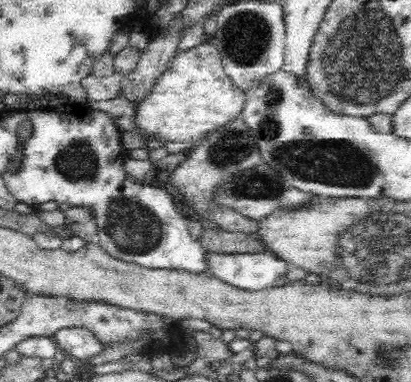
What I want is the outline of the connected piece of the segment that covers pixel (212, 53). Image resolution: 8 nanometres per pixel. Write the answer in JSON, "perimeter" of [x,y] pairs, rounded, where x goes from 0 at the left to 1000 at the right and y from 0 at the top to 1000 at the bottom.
{"perimeter":[[[494,113],[438,131],[406,183],[377,215],[367,246],[333,272],[328,325],[392,380],[421,372],[494,372],[528,335],[577,314],[601,262],[601,241],[572,223],[543,178],[538,144],[518,115]]]}

